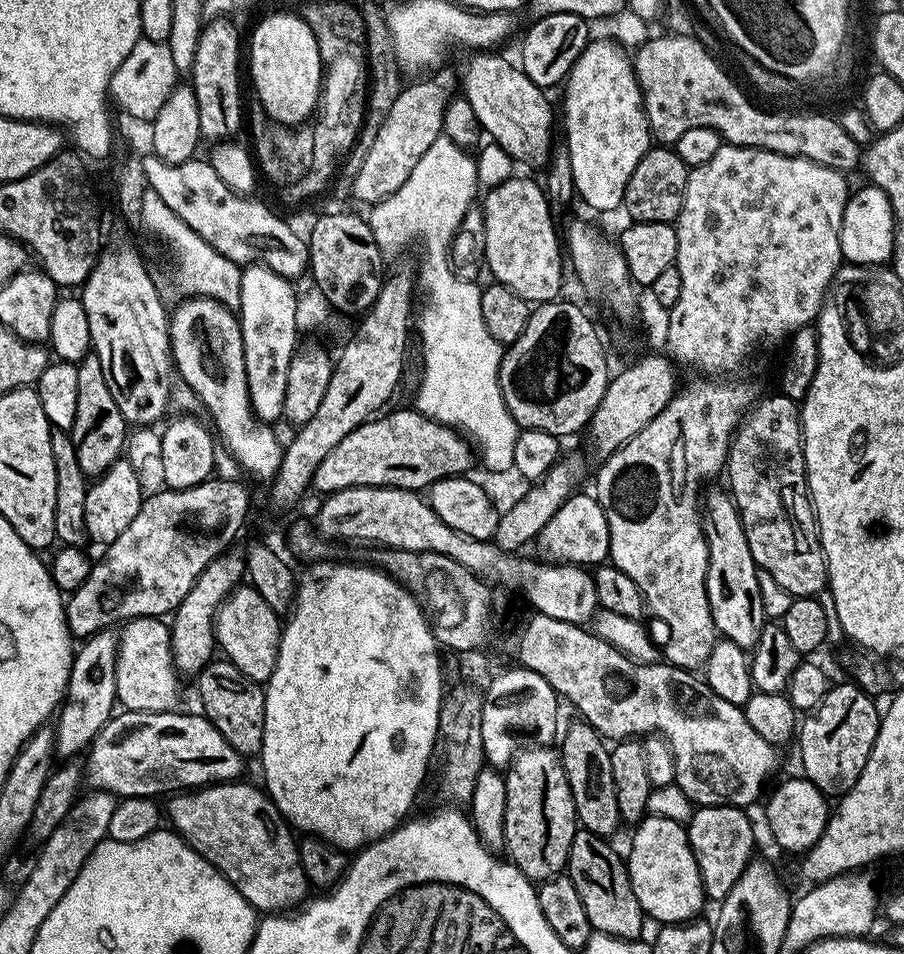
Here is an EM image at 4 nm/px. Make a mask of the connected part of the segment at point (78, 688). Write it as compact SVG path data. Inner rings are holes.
M115 631L96 632L81 643L84 644L81 648L79 645L75 649L68 679L68 691L64 694L63 703L54 720L57 757L76 758L80 751L81 755L102 730L102 726L106 726L106 722L112 719L118 704L116 699L117 639Z

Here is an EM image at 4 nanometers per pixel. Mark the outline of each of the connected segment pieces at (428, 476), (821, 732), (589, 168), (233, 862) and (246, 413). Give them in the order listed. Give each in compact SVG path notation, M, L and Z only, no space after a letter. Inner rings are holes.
M411 407L400 408L389 416L377 415L358 426L318 466L312 479L312 488L320 494L346 490L347 488L405 488L411 492L431 489L438 480L448 476L463 476L471 473L474 448L457 429L422 415Z
M858 684L831 685L826 695L820 700L817 708L811 709L808 716L803 717L798 728L798 741L800 740L800 764L804 767L803 775L818 790L828 798L839 798L848 792L858 782L862 774L862 766L866 766L866 758L870 758L870 750L874 750L874 742L878 738L880 729L881 709L876 709L875 700Z
M589 39L568 72L563 88L564 130L568 134L566 143L576 196L584 199L596 212L612 212L623 205L626 182L630 182L634 166L642 162L642 158L654 144L644 113L644 95L640 93L640 84L636 81L633 57L613 39Z
M241 782L210 784L196 791L181 791L166 804L166 816L172 819L175 829L189 846L206 862L210 862L236 887L238 894L246 898L260 914L284 914L305 903L310 892L306 874L300 865L298 840L292 837L293 829L279 812L278 806L263 787Z
M194 296L180 302L176 309L171 309L168 321L172 359L179 379L180 376L184 379L181 381L216 419L215 427L224 431L224 444L229 454L250 475L264 482L271 481L284 457L284 448L282 440L280 444L279 438L272 433L273 425L261 421L251 406L237 313L210 297Z

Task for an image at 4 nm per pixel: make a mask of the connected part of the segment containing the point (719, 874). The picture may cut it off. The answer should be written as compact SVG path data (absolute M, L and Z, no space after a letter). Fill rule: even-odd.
M710 804L700 806L692 813L691 820L687 821L688 841L694 850L694 858L698 862L698 870L702 874L704 883L704 894L709 901L719 902L734 890L734 882L742 878L746 866L752 863L754 853L752 847L756 844L756 832L752 829L752 820L748 817L749 813L743 808L732 808L728 804Z

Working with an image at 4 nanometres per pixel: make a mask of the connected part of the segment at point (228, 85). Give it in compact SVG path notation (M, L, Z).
M209 19L200 29L198 46L190 65L192 80L190 86L198 102L200 134L205 141L224 142L240 128L240 32L230 22L231 19Z

